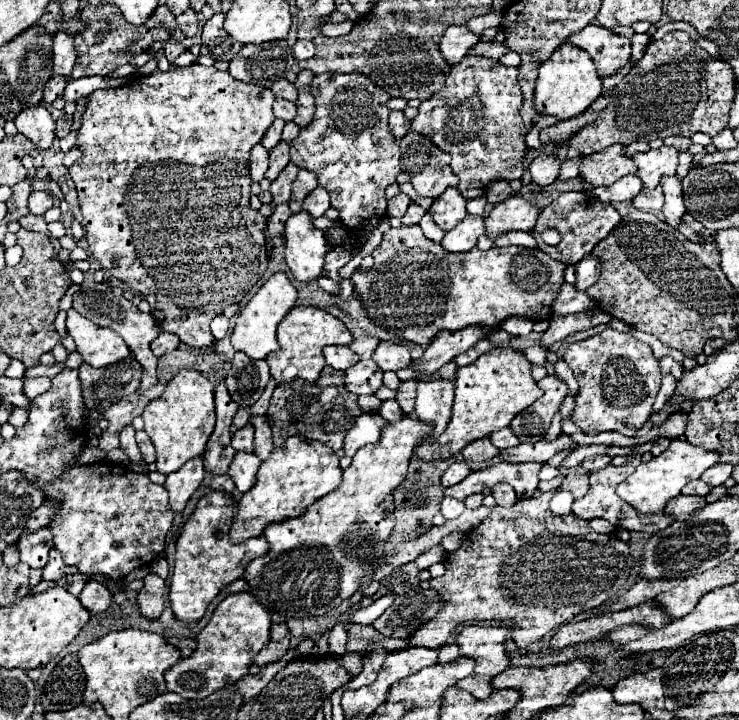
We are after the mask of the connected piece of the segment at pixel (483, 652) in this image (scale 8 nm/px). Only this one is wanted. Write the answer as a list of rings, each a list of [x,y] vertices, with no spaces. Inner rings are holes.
[[[465,626],[461,628],[461,632],[455,638],[455,644],[459,646],[459,652],[467,658],[475,660],[475,670],[471,676],[463,678],[457,682],[459,688],[465,688],[467,692],[471,692],[477,700],[487,698],[493,690],[491,690],[491,680],[503,672],[509,666],[509,656],[505,654],[505,640],[511,636],[511,630],[505,626]]]

